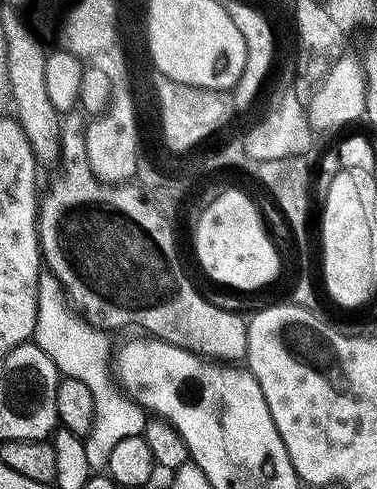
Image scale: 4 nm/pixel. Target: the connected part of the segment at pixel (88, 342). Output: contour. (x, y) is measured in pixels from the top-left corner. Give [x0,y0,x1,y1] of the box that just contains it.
[33,273,149,471]

